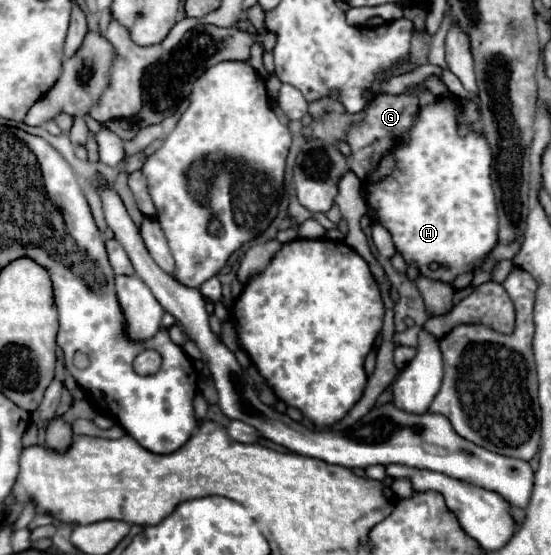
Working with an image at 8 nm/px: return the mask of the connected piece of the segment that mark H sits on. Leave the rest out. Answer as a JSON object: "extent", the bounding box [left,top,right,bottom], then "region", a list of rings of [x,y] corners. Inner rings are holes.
{"extent":[367,96,498,282],"region":[[[445,96],[445,98],[439,98],[437,104],[431,104],[427,108],[421,108],[419,114],[417,114],[417,120],[411,128],[411,138],[409,138],[409,144],[399,144],[397,148],[393,148],[391,154],[387,154],[379,168],[369,176],[369,186],[367,186],[367,204],[377,212],[377,220],[391,232],[393,236],[393,242],[397,246],[397,252],[403,254],[405,262],[415,262],[419,268],[421,268],[421,274],[427,276],[427,278],[433,278],[433,280],[441,280],[441,282],[453,282],[455,276],[467,272],[467,270],[473,270],[477,264],[483,262],[483,258],[487,256],[487,252],[495,246],[495,242],[498,241],[498,209],[493,190],[493,182],[491,178],[493,166],[493,158],[491,158],[491,152],[489,152],[489,144],[485,144],[485,138],[475,134],[475,132],[469,132],[467,136],[459,138],[457,136],[457,100],[451,98],[451,96]],[[429,264],[437,264],[435,270],[429,268]]]}

